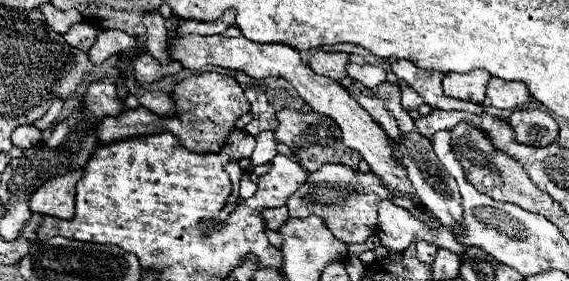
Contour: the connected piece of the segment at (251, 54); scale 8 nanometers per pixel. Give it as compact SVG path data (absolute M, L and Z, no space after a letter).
M229 28L227 32L215 34L215 36L197 36L197 34L177 36L175 32L171 32L169 34L169 56L171 56L171 60L179 60L185 68L191 68L191 70L201 70L209 64L209 66L219 66L223 70L239 70L251 78L277 76L277 78L289 80L295 86L297 94L305 100L305 104L311 106L311 110L315 110L319 114L327 114L329 118L333 118L337 122L337 126L341 128L343 142L361 154L361 158L369 164L371 172L381 178L383 186L389 192L401 192L401 196L395 196L391 200L397 206L409 210L419 220L423 220L429 228L437 228L439 222L435 220L435 216L431 216L431 212L421 204L419 196L415 194L415 190L407 178L407 172L405 172L403 164L395 158L391 142L387 140L387 134L383 132L383 128L365 112L365 108L357 100L351 98L349 90L345 90L341 84L335 84L333 80L329 80L321 74L315 74L307 64L303 64L297 50L293 50L285 44L257 44L257 42L247 40L237 28Z

